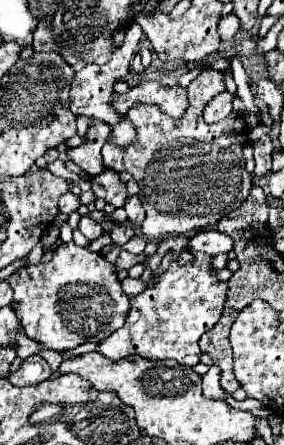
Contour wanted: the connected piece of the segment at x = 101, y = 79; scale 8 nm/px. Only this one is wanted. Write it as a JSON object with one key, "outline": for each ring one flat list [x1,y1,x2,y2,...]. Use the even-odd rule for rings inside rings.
{"outline":[[133,22,131,30,127,30,125,44,119,50,115,50,113,58,107,64,103,64,103,66,91,64,91,66,85,66,81,72,75,74,75,78,73,78,73,90,71,90,71,112,75,116,97,118,97,120,101,120,101,122,105,122,109,126,115,126,115,124,119,124,123,120,123,114,119,114,111,106,113,104,113,92,115,92,113,86,115,86,115,82,125,80,129,76,129,72,131,72,131,60,133,60,133,56,139,50,141,36,143,36,143,32,139,30,139,24]]}

